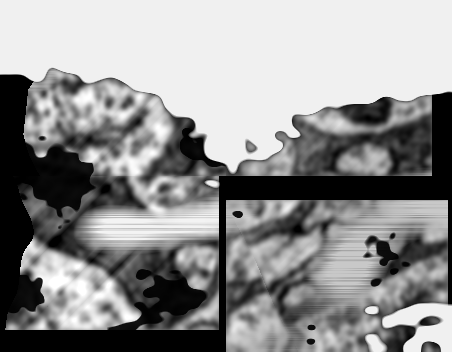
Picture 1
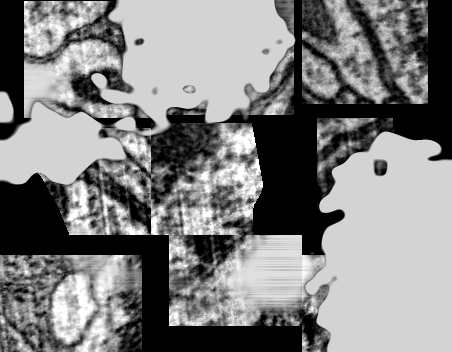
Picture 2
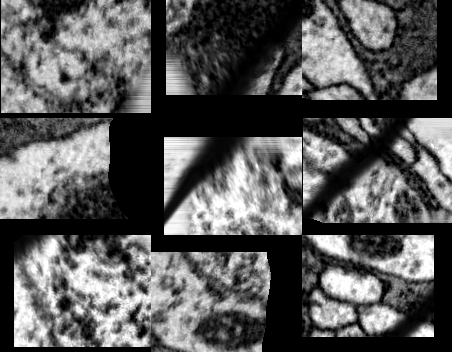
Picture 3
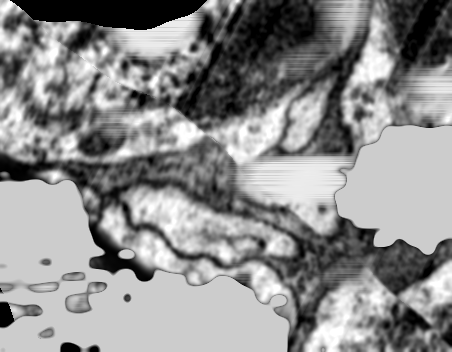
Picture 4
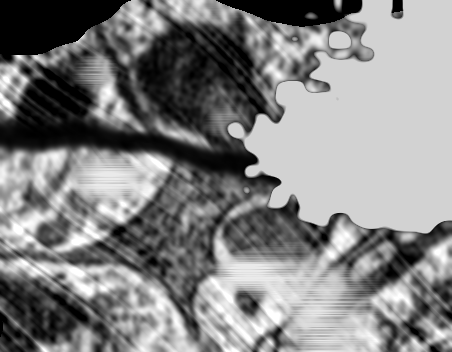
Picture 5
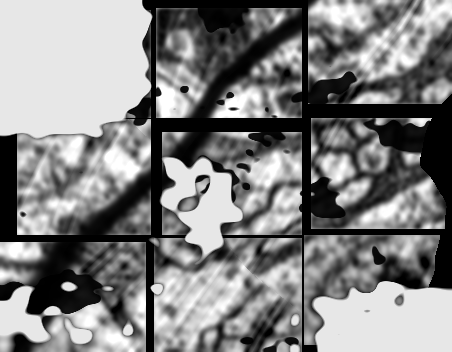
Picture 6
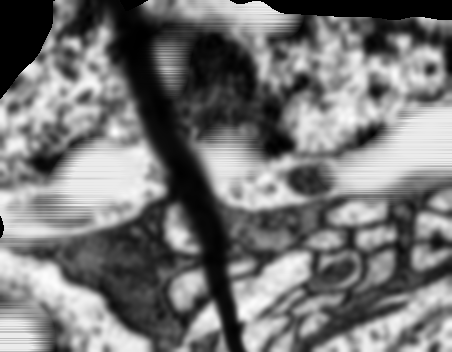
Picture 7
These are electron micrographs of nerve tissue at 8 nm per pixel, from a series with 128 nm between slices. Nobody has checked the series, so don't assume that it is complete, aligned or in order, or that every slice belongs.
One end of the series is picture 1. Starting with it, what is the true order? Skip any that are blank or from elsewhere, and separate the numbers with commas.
1, 3, 7, 4, 6, 5, 2

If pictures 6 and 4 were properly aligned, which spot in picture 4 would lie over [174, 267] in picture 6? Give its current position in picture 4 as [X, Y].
[256, 268]

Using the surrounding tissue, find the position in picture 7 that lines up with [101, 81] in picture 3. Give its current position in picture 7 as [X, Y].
[315, 113]

